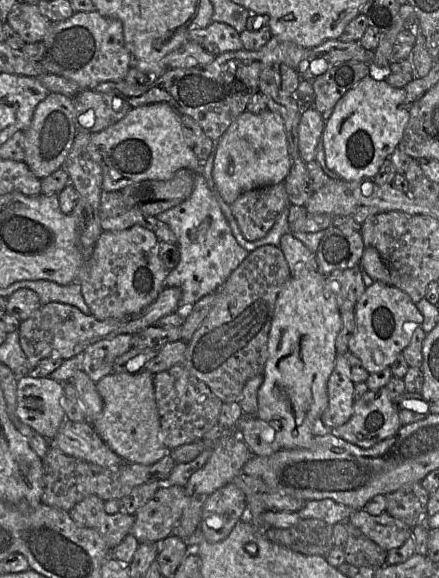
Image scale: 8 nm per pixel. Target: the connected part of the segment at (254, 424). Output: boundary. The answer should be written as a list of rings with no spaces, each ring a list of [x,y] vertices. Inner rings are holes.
[[[248,415],[238,421],[238,433],[248,448],[257,456],[269,456],[281,450],[276,440],[276,432],[280,429],[280,421],[268,423],[257,415]]]

